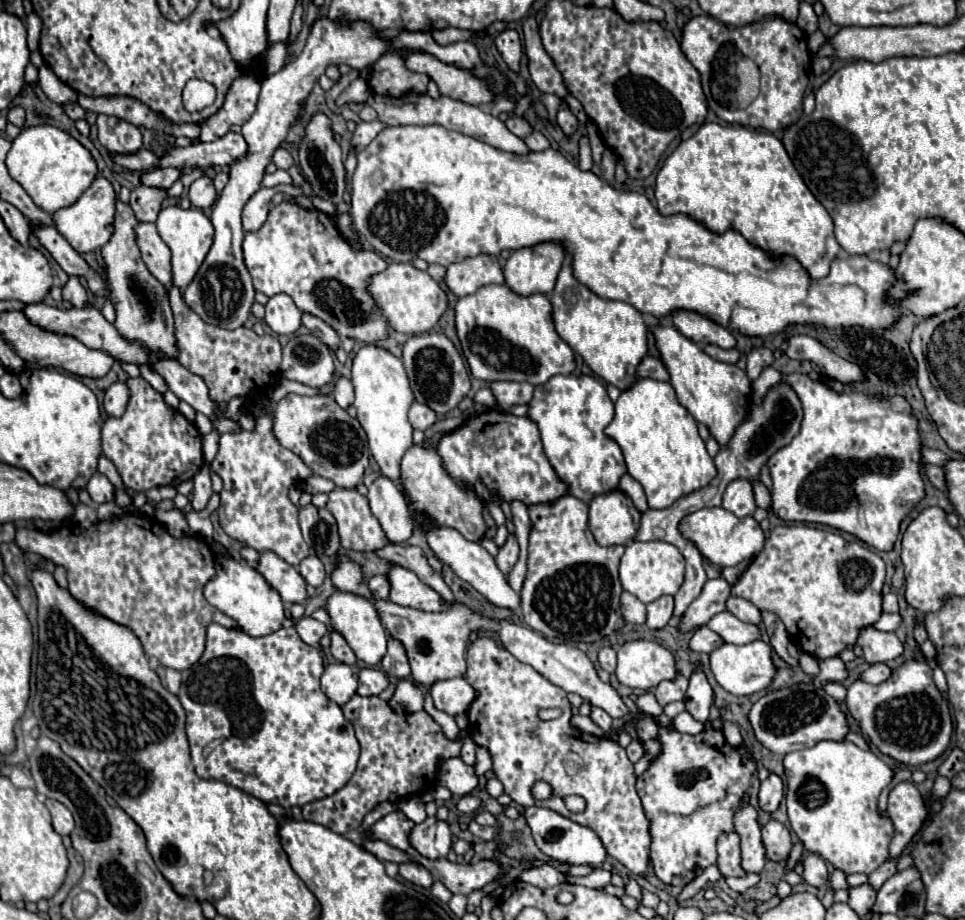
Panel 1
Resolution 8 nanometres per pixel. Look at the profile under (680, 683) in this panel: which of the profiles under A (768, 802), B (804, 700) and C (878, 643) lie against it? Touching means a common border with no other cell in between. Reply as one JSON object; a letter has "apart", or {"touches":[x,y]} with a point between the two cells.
{"A":"apart","B":"apart","C":"apart"}

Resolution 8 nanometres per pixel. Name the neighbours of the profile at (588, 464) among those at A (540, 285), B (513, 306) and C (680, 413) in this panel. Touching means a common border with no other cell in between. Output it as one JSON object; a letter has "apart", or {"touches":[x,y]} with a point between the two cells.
{"A":"apart","B":{"touches":[551,377]},"C":{"touches":[613,440]}}

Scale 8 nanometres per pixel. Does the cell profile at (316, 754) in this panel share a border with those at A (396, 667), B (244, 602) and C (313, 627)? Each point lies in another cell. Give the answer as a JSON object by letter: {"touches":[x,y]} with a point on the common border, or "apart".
{"A":"apart","B":{"touches":[257,636]},"C":{"touches":[303,640]}}

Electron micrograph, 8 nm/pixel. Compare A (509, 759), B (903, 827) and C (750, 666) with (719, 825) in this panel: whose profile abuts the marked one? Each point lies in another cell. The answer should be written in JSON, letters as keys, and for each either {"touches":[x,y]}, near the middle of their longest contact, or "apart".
{"A":{"touches":[647,822]},"B":"apart","C":"apart"}

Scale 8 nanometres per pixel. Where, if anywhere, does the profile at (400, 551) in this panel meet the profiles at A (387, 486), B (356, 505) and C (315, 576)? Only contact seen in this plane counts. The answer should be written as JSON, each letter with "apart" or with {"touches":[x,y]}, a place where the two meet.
{"A":{"touches":[398,543]},"B":{"touches":[383,547]},"C":"apart"}

